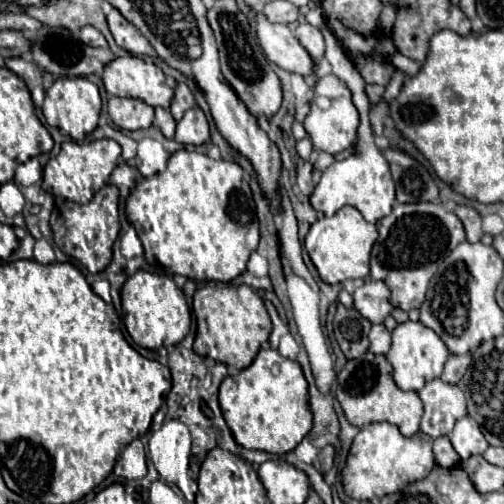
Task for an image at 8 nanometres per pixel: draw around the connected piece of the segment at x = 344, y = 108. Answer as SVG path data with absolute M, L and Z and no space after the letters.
M325 75L315 83L315 97L311 101L311 111L303 125L317 151L337 155L357 141L359 113L351 101L351 91L341 79L337 79L335 75Z

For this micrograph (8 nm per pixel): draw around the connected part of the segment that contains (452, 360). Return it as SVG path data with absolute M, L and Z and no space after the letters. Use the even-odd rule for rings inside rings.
M469 353L467 355L451 355L445 363L445 371L443 371L441 379L447 381L447 383L453 383L453 385L459 385L469 365L471 365L471 355Z

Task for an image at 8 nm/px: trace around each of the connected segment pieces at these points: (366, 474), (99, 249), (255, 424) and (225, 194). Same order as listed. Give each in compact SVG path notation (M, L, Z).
M391 423L367 425L353 439L347 455L347 463L341 471L345 493L359 501L371 501L373 497L381 499L393 491L401 491L405 483L425 479L425 475L429 475L429 471L435 465L431 445L433 445L433 439L425 433L405 437Z
M105 185L87 205L77 205L63 197L55 199L55 209L51 213L51 231L57 247L81 261L91 273L103 273L111 263L113 243L121 231L119 223L119 191L113 185Z
M261 349L247 369L227 375L219 387L219 405L235 441L245 449L283 455L293 451L313 427L309 385L303 369L275 349Z
M181 149L169 157L163 173L157 173L151 179L141 179L127 199L127 217L143 243L147 263L165 269L165 273L183 275L193 281L229 283L245 273L249 255L259 245L259 221L251 189L241 177L243 169L237 163L223 159L215 161L209 155Z

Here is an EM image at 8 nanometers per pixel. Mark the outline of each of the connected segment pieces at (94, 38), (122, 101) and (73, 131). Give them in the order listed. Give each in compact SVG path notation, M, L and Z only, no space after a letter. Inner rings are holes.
M83 27L81 31L79 31L79 37L81 37L81 41L85 43L85 45L89 45L89 47L107 47L107 41L105 41L105 37L95 29L95 27Z
M111 97L109 99L109 117L121 129L139 131L139 129L147 129L153 125L155 113L153 113L153 107L145 105L139 99Z
M59 77L47 91L43 103L43 115L51 127L59 127L77 143L85 141L87 135L93 133L97 127L101 113L101 95L95 83L87 81L85 77Z

